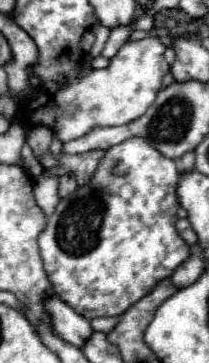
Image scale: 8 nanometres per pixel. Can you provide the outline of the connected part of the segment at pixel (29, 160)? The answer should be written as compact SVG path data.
M27 144L23 145L23 148L21 150L21 155L24 161L23 167L24 170L33 178L37 178L43 171L44 168L42 167L41 163L39 160L37 160Z

